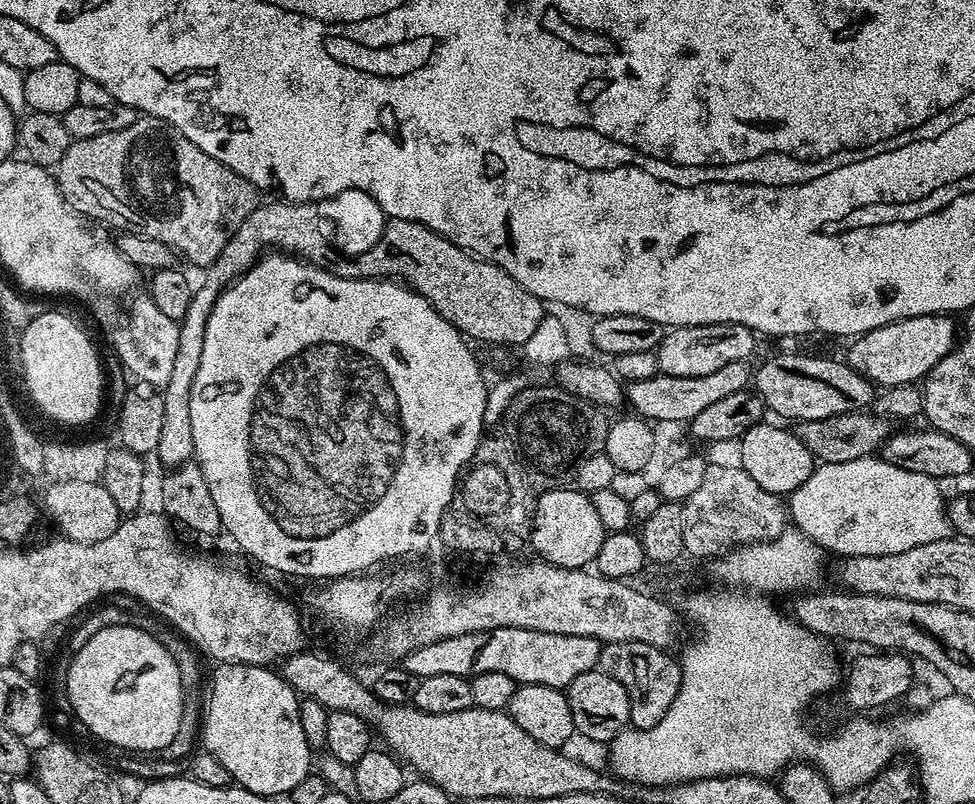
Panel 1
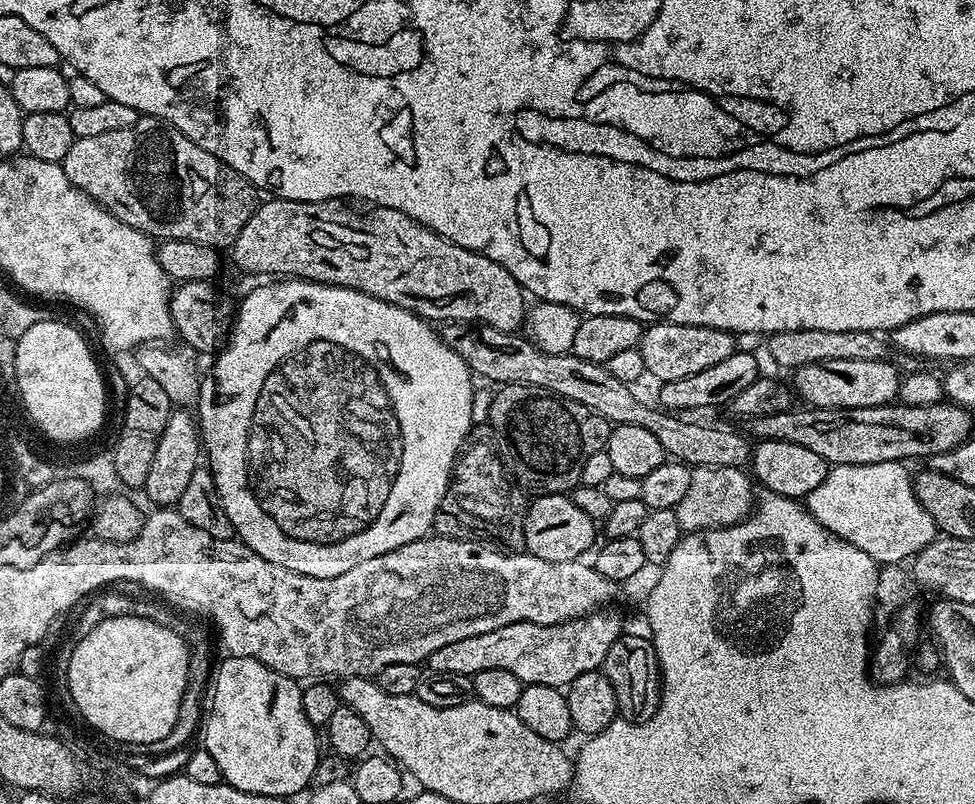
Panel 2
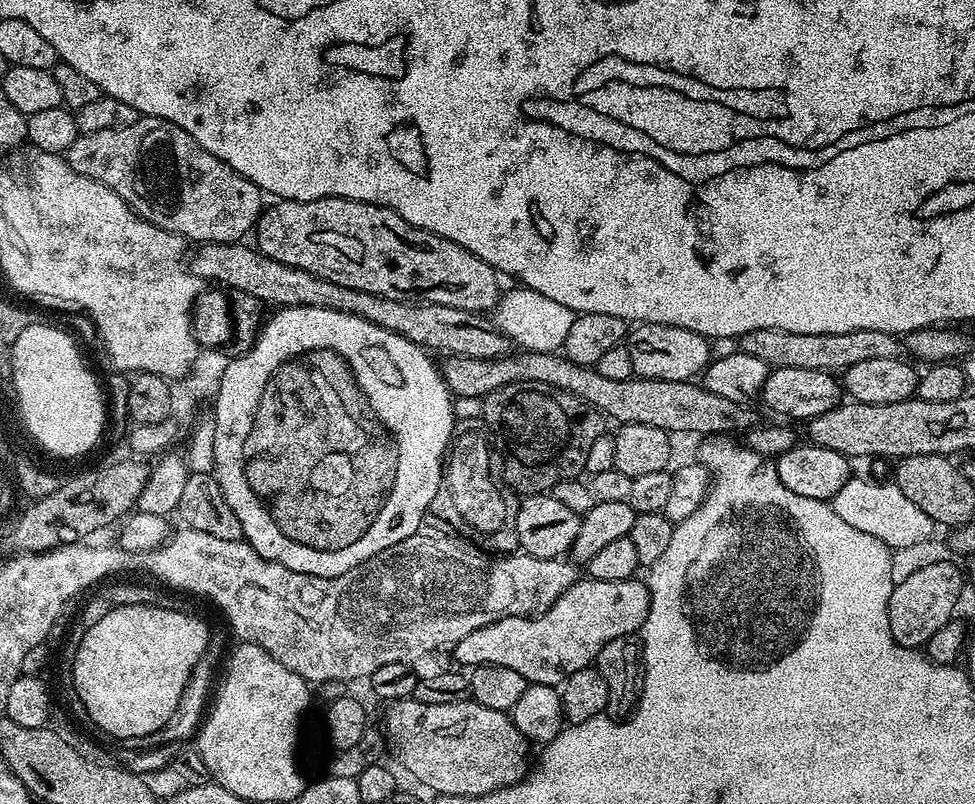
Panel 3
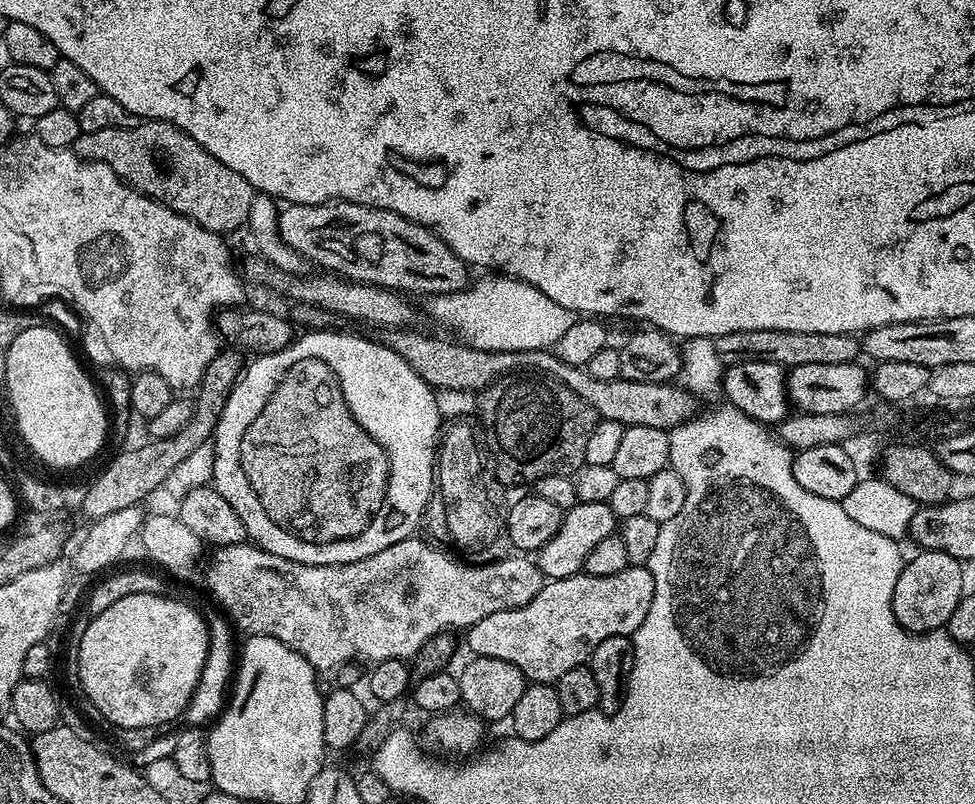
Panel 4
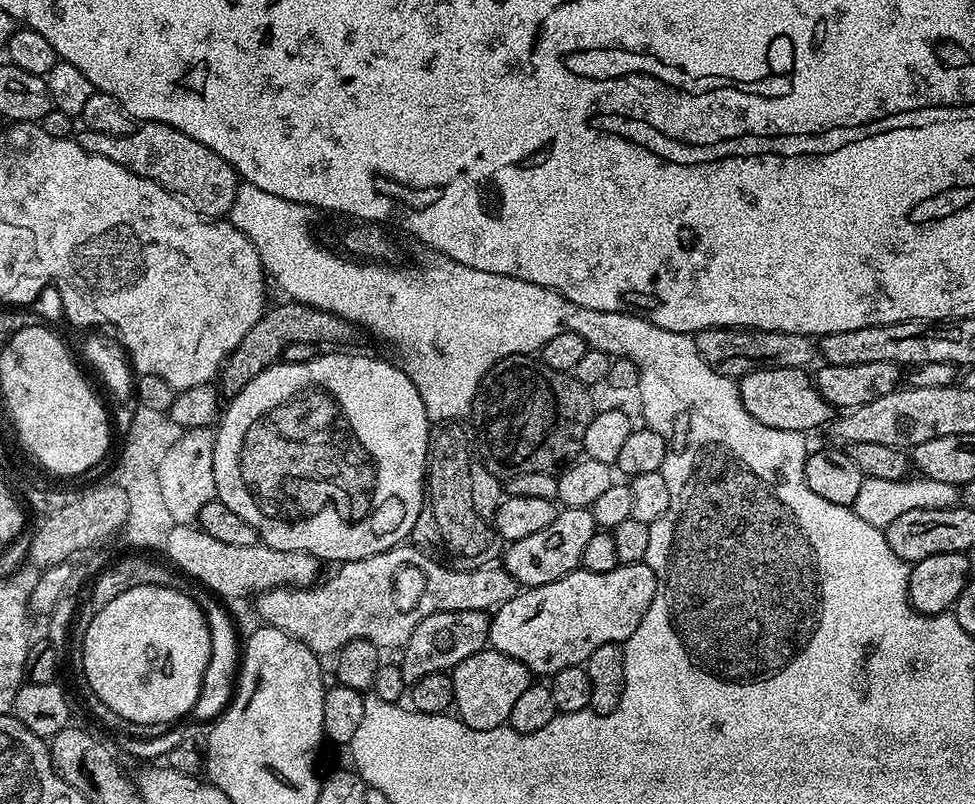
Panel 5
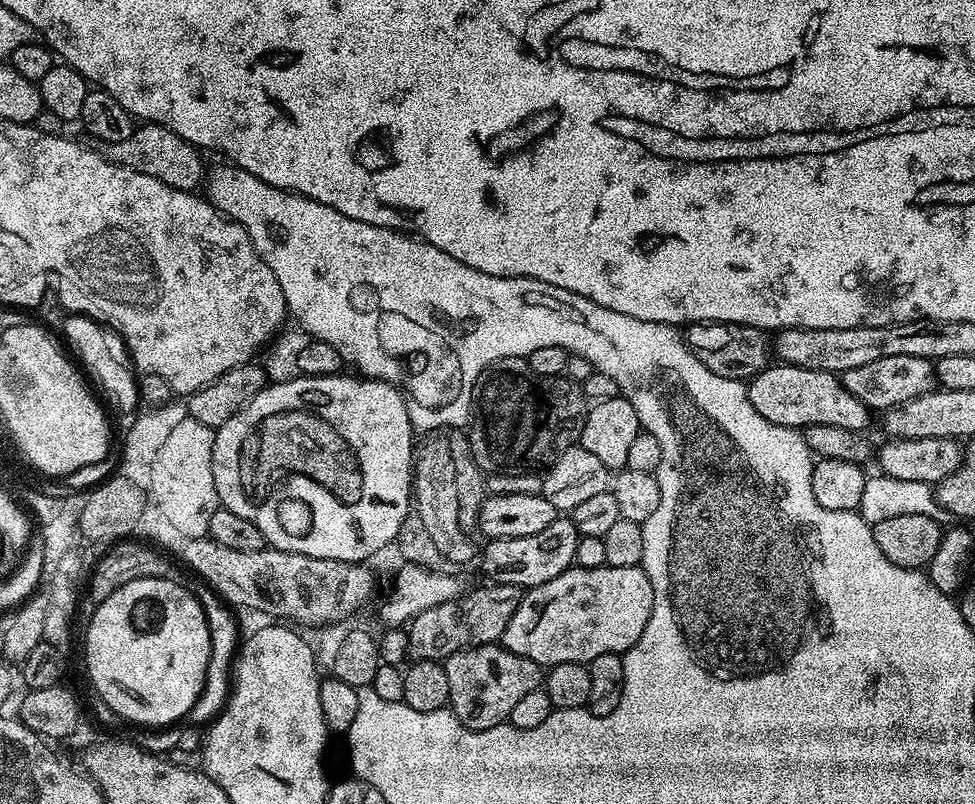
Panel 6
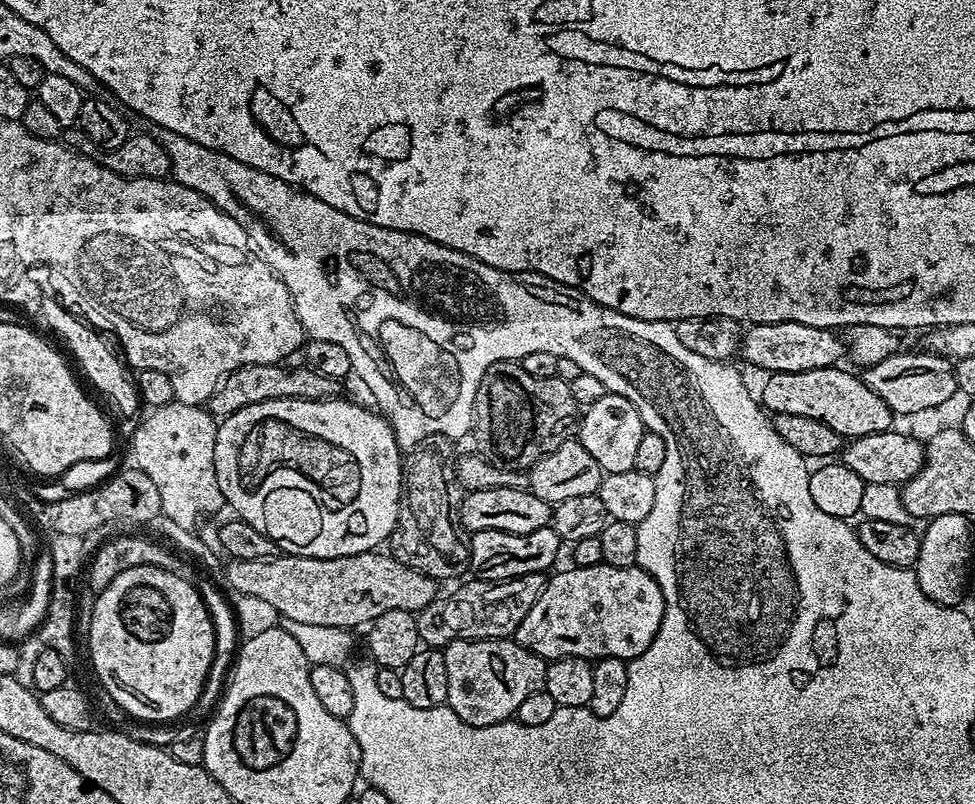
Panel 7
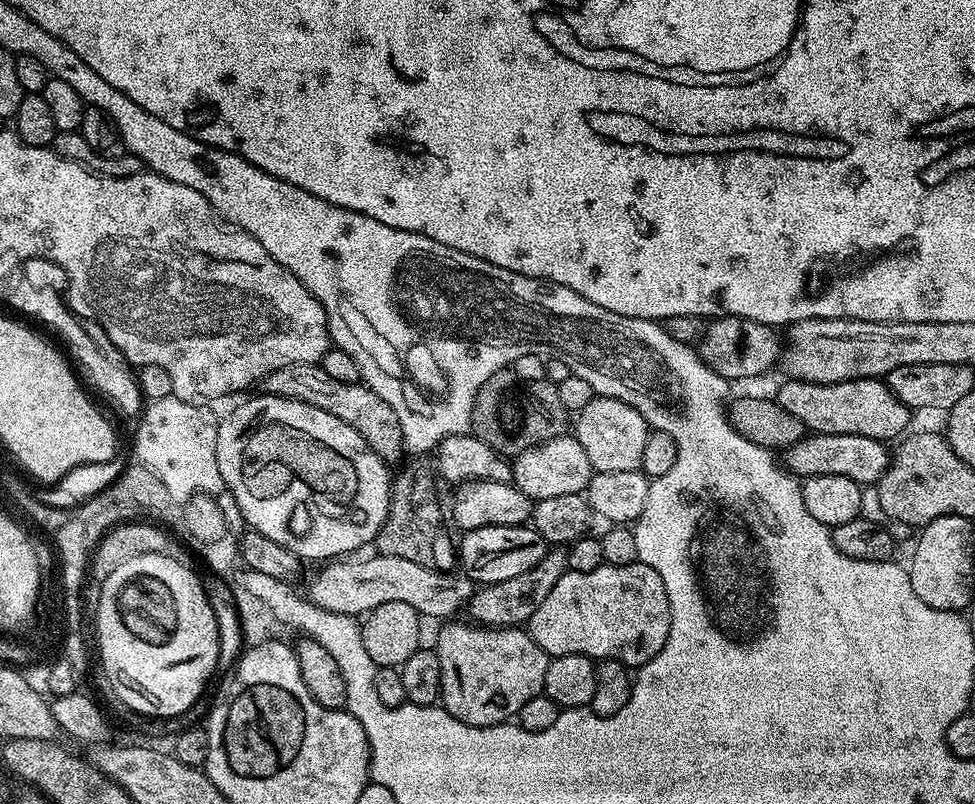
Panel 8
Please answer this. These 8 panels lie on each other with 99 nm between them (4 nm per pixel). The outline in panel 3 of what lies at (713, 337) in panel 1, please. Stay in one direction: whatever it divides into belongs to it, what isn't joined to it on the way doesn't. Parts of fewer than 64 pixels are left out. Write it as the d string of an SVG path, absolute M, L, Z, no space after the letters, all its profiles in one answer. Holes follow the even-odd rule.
M645 324L627 333L630 362L634 362L636 376L641 380L686 380L699 377L713 359L709 337L682 326L669 324Z

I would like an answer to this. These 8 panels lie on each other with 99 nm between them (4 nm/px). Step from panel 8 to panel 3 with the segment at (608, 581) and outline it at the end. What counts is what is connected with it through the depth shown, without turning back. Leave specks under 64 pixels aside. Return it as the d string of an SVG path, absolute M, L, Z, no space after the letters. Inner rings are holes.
M580 578L539 616L503 616L498 622L490 622L490 626L482 626L466 634L466 638L454 645L456 660L460 664L468 664L469 669L481 668L483 664L506 666L510 670L518 670L518 674L522 674L522 678L526 678L529 684L559 686L570 674L589 667L602 650L602 646L606 646L606 642L614 642L614 638L639 633L646 622L649 606L650 594L643 579L602 582Z

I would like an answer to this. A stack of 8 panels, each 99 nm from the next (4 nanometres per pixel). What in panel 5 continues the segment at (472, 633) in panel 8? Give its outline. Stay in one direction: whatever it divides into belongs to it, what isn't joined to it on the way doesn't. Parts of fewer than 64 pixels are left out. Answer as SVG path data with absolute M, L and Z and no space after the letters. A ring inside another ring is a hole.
M489 646L483 652L470 654L450 672L454 682L454 712L460 721L474 730L494 730L507 725L514 702L528 689L530 673L522 662Z

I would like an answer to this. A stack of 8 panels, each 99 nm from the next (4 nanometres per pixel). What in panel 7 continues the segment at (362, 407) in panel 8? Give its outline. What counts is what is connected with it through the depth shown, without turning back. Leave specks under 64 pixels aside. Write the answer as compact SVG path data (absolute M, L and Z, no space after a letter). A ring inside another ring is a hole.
M287 363L255 364L242 366L238 370L229 372L226 379L218 386L218 390L207 402L207 409L217 418L234 414L238 410L246 410L246 406L258 406L258 402L270 402L282 398L298 398L299 400L323 400L336 398L341 395L341 381L322 378L314 370L306 366L287 368Z

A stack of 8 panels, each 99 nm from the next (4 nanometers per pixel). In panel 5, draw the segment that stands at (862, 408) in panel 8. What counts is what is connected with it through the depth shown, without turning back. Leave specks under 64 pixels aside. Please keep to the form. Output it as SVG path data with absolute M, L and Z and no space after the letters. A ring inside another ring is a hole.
M756 368L753 372L747 372L746 375L739 377L738 383L742 406L746 406L746 410L750 410L754 418L758 418L758 422L774 426L774 430L794 430L808 434L811 433L811 428L823 429L833 419L832 405L826 402L826 398L822 398L813 377L803 368Z

